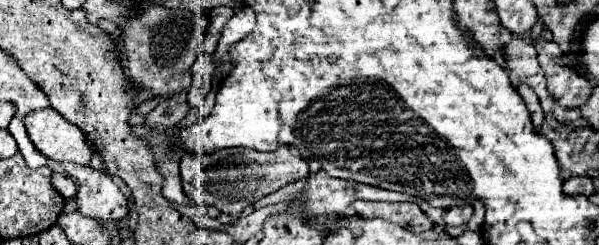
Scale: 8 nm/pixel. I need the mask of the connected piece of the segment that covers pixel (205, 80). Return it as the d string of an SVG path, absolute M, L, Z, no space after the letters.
M199 54L193 63L193 84L187 94L188 102L191 106L201 106L205 96L211 90L211 76L213 76L213 60L209 54Z

